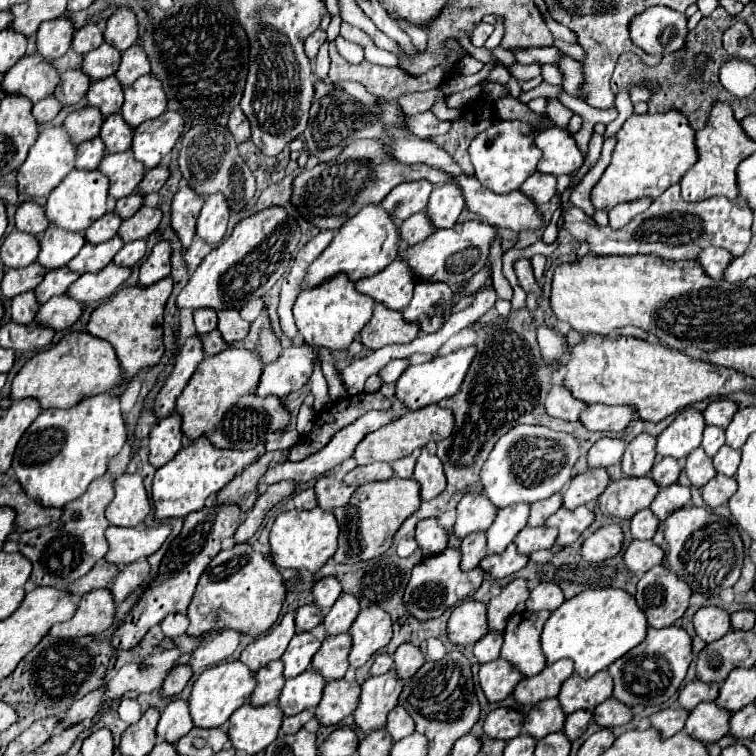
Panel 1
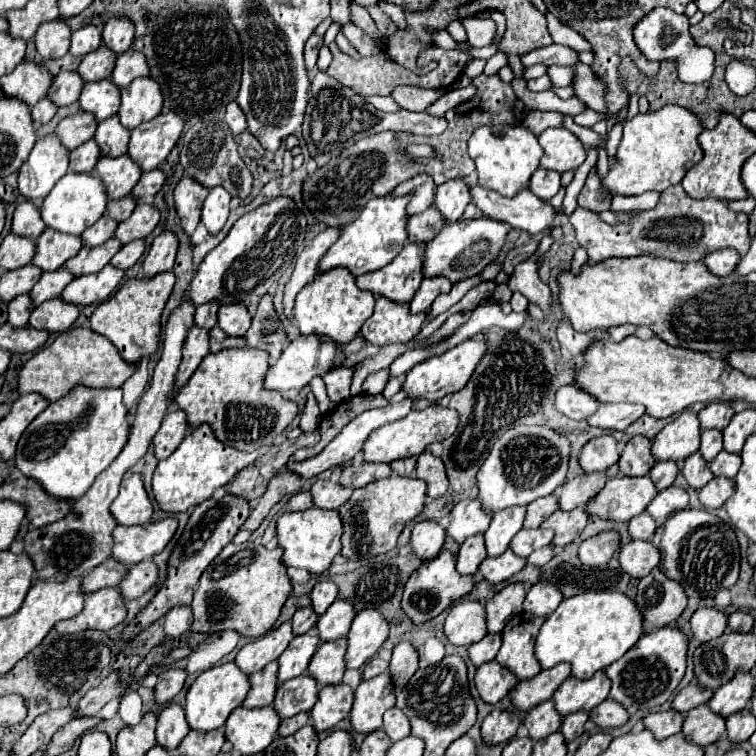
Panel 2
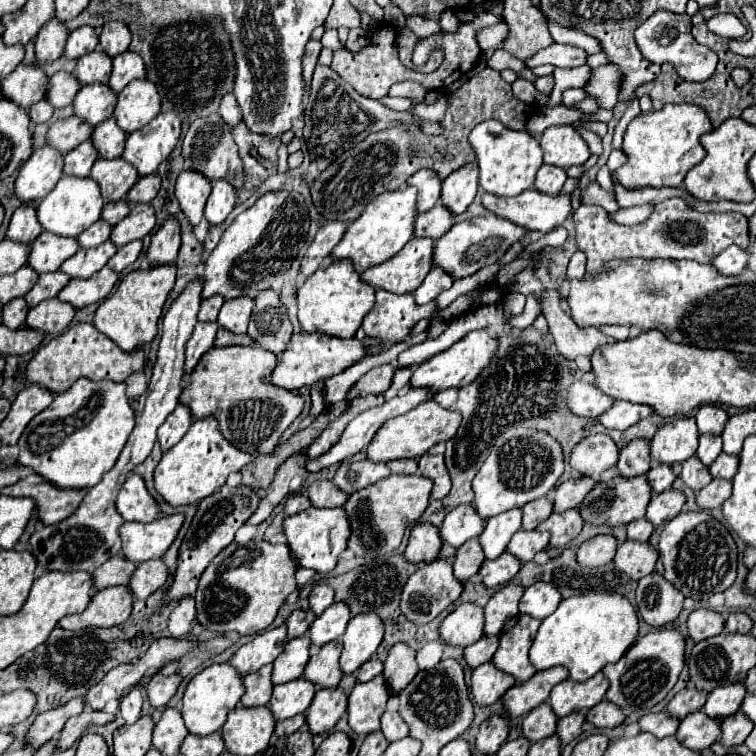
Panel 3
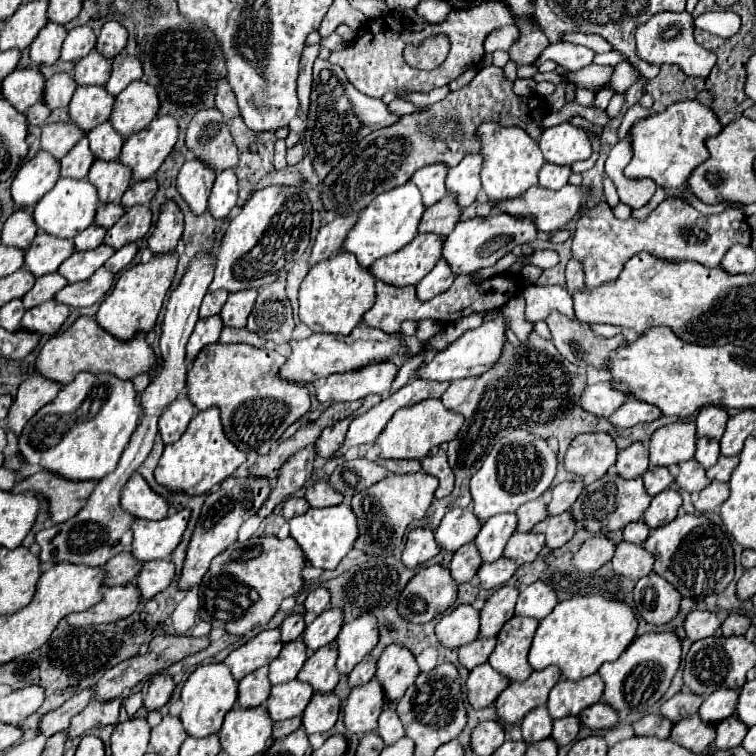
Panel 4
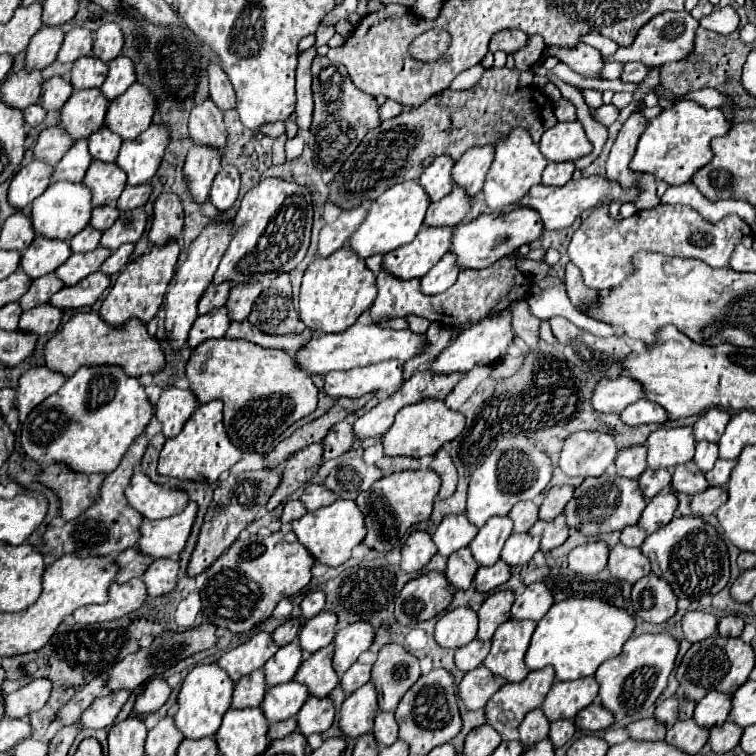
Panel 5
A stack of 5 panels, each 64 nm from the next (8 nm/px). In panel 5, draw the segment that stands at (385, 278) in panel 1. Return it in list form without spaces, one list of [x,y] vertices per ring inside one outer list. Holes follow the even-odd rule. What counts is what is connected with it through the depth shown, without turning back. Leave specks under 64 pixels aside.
[[[424,226],[418,236],[384,256],[384,268],[398,278],[422,278],[452,246],[454,226]]]

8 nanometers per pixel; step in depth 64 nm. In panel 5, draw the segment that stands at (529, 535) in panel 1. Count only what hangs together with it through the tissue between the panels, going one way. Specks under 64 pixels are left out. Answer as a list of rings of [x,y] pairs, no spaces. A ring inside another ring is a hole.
[[[510,534],[510,538],[504,544],[500,560],[504,560],[506,564],[512,564],[512,566],[526,564],[532,560],[534,552],[538,550],[538,544],[540,544],[540,538],[536,538],[536,536]]]

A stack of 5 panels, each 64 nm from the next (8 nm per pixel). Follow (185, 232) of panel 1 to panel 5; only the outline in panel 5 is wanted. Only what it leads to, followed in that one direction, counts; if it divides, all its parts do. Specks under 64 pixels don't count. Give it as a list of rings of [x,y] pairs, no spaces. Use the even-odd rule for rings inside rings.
[[[194,144],[186,156],[184,174],[190,182],[190,192],[196,202],[204,202],[210,194],[210,184],[218,174],[222,154],[208,144]]]

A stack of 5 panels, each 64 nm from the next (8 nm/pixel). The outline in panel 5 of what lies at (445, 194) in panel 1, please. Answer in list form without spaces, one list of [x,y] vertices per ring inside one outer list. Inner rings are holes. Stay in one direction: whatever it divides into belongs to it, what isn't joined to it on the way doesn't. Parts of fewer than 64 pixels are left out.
[[[472,146],[468,148],[462,158],[454,164],[452,180],[468,190],[470,196],[476,196],[486,180],[486,174],[494,160],[494,146]]]

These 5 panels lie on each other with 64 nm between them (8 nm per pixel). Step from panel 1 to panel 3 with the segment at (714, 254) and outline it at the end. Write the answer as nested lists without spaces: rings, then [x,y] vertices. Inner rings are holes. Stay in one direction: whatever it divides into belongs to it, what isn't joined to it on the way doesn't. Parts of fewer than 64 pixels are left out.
[[[730,246],[724,252],[720,252],[720,256],[716,258],[714,268],[726,276],[736,276],[742,274],[744,270],[748,270],[748,250],[740,248],[740,246]]]

